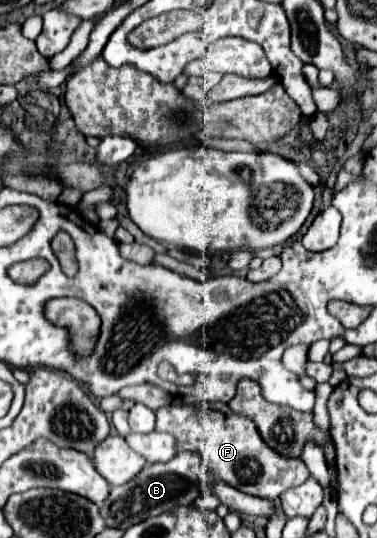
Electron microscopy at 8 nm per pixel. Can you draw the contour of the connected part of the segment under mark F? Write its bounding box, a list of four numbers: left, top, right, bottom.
[156,404,310,500]

